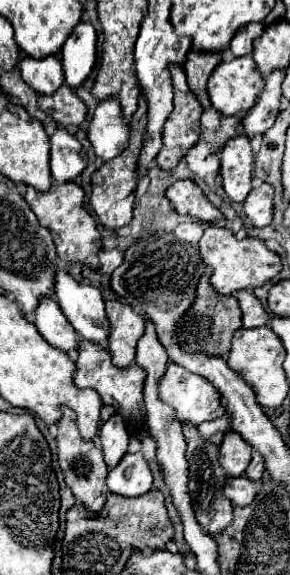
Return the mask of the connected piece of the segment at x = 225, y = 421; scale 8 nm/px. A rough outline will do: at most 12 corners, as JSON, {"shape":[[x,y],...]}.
{"shape":[[225,414],[199,424],[201,436],[221,444],[231,430],[231,418]]}

